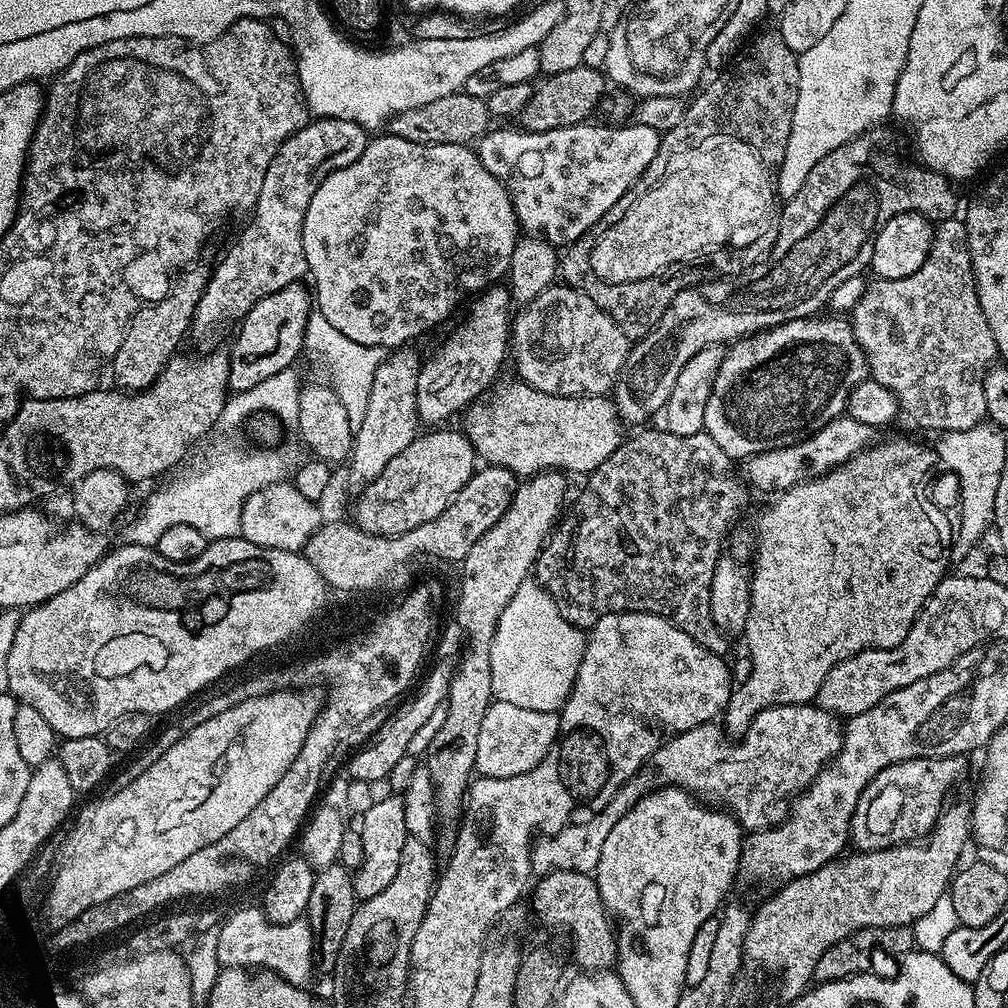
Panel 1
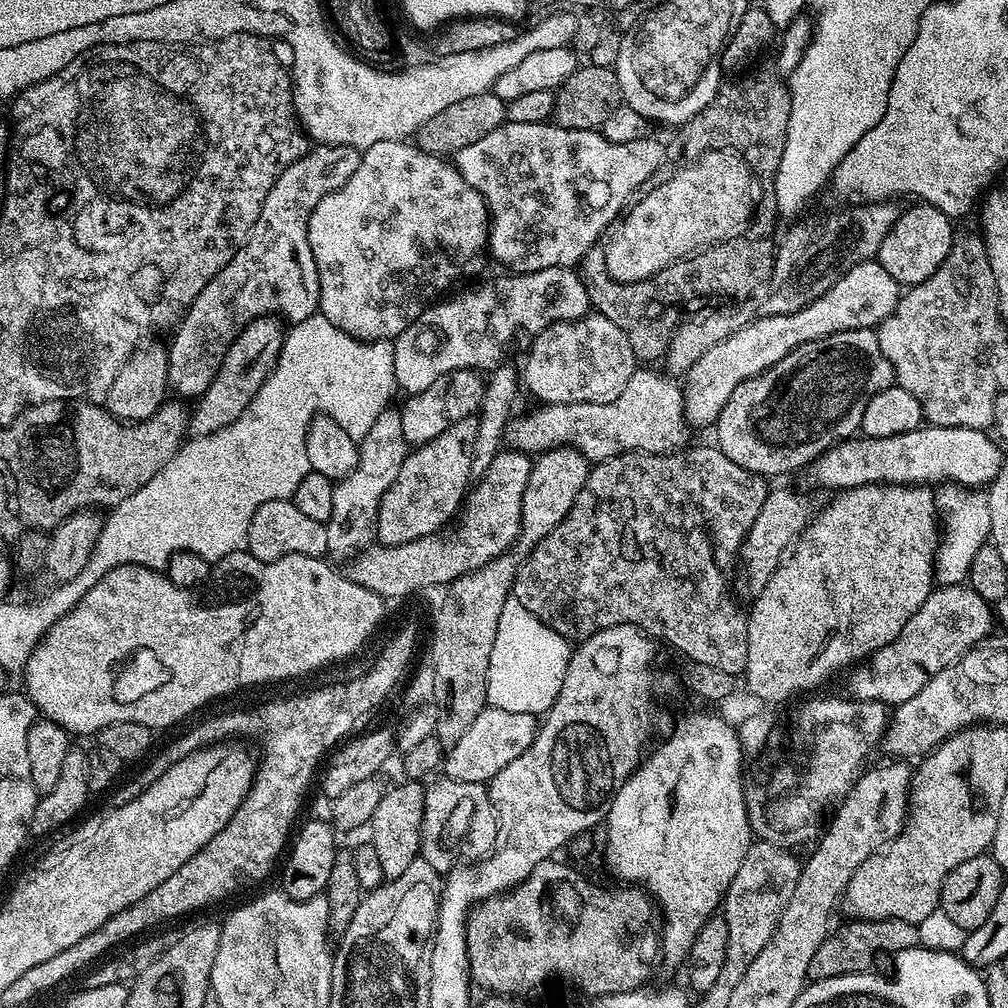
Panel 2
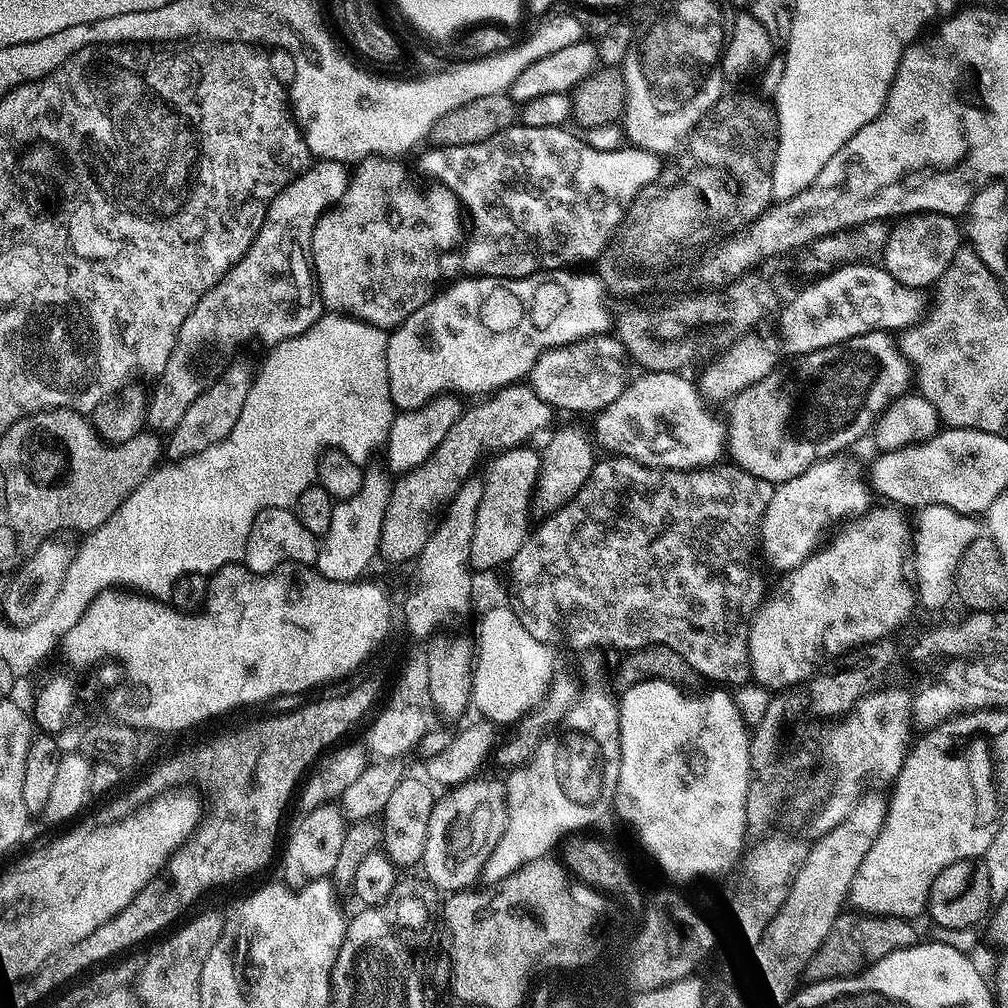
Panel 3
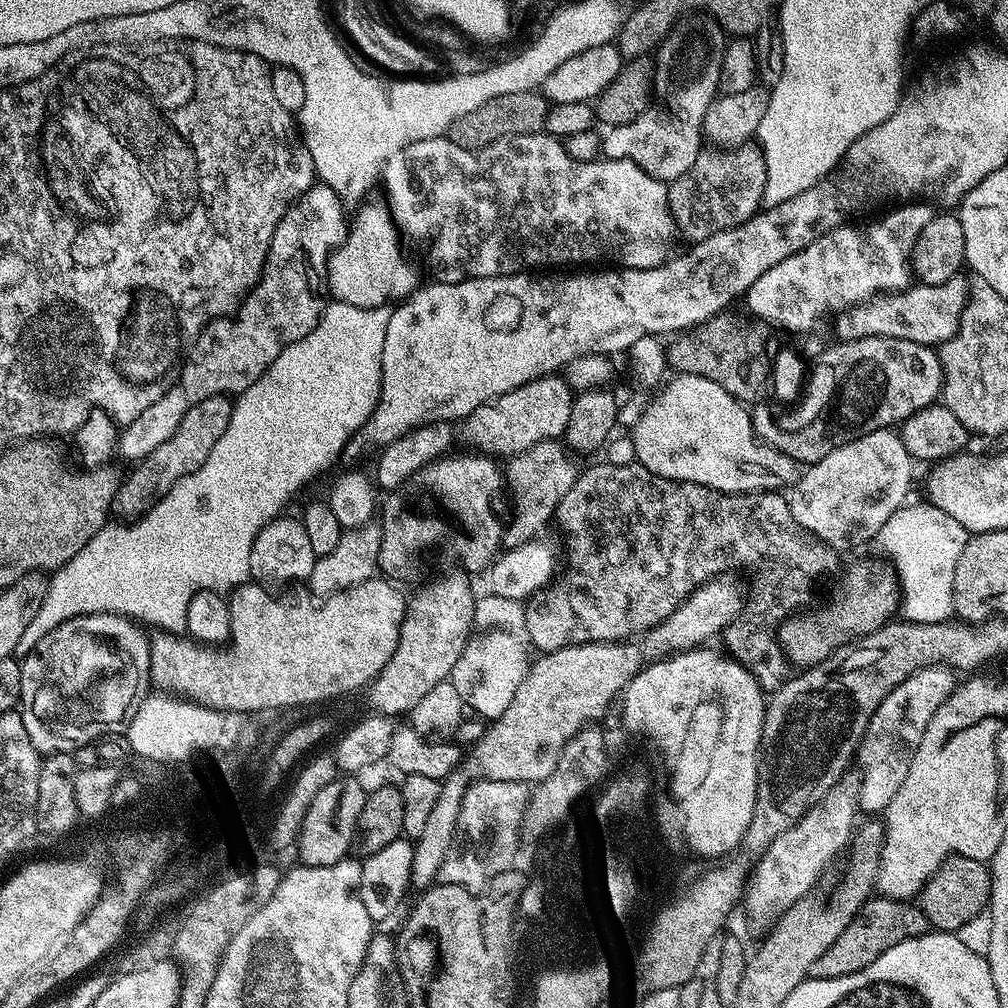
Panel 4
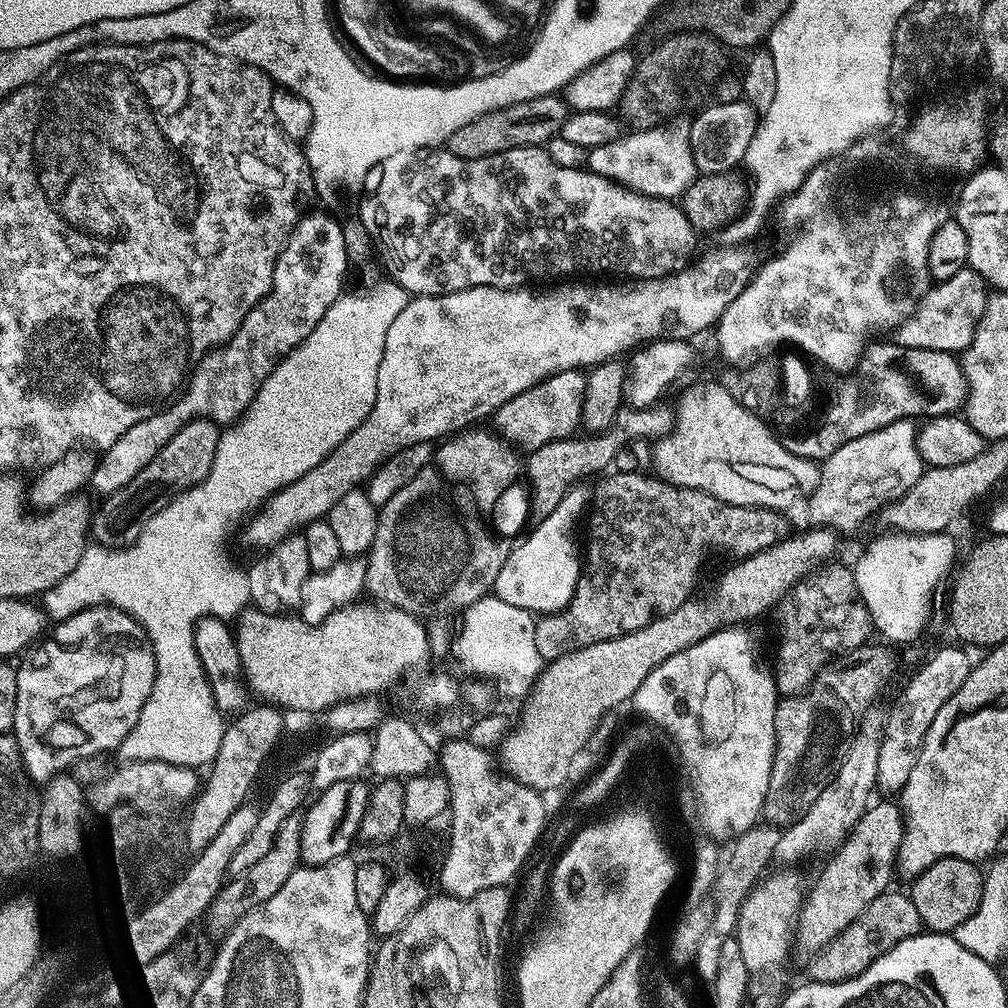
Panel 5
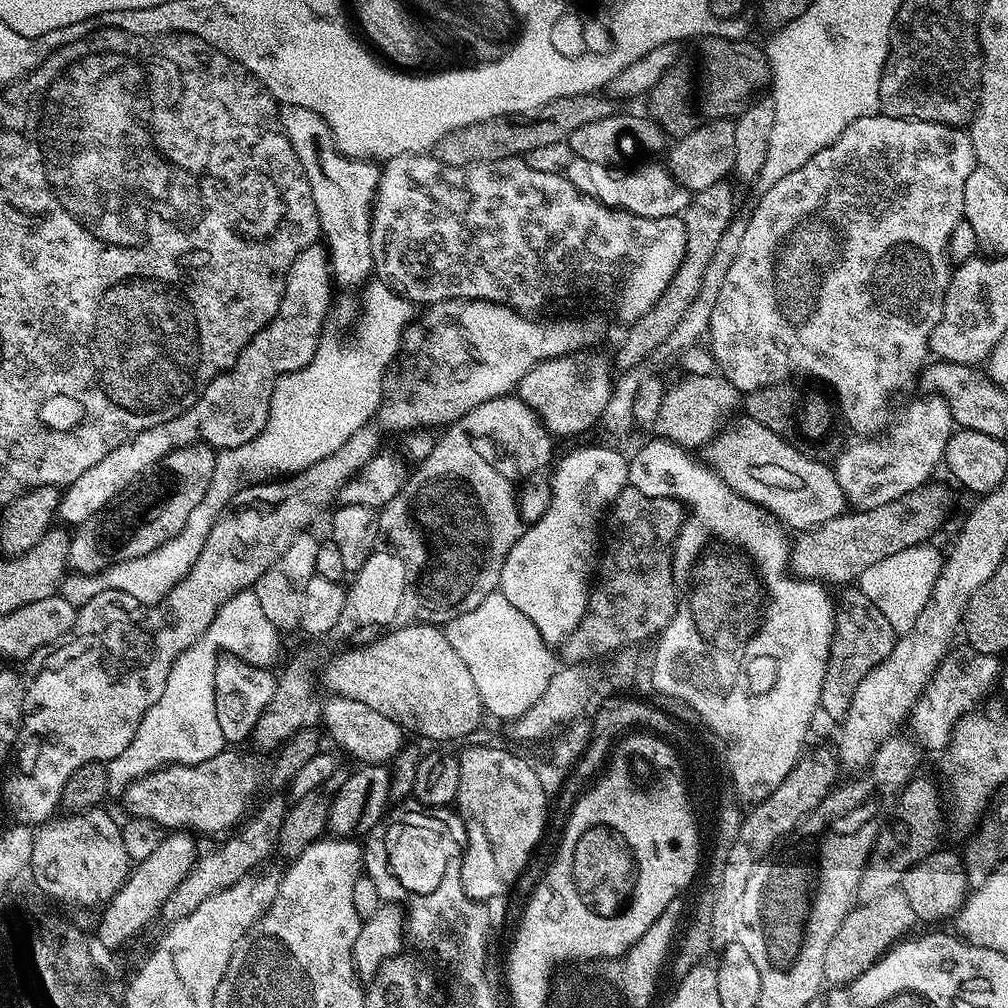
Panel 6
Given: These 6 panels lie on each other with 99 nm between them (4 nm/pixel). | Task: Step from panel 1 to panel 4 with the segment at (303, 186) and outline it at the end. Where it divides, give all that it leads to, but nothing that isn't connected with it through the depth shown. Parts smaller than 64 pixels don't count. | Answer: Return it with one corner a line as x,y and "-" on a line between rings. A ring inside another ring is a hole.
317,182
289,207
288,213
276,227
274,238
270,242
268,257
264,263
264,273
260,276
258,283
245,296
244,301
240,303
231,318
212,320
200,331
199,338
192,341
184,357
184,363
180,365
178,379
173,383
172,388
166,390
166,394
162,394
162,398
158,398
154,406
142,410
142,414
138,414
134,422
123,425
118,436
119,459
139,462
145,460
150,454
154,454
154,450
158,450
158,446
162,446
162,442
167,442
170,434
178,430
190,406
198,406
198,402
215,396
229,398
239,396
247,388
254,386
254,382
258,382
262,374
266,374
274,358
278,358
278,354
282,354
286,346
306,338
306,334
310,334
310,330
318,326
320,315
324,313
326,307
326,297
329,295
326,283
328,258
346,239
350,227
349,217
348,220
344,217
344,206
346,206
345,201
338,194
334,194
330,186

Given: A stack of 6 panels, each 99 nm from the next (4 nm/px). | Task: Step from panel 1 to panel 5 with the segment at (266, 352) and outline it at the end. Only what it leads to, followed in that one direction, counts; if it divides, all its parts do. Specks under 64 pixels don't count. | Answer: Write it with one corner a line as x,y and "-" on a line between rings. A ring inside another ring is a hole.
192,420
158,450
158,454
126,486
114,494
103,497
92,513
90,536
102,548
129,548
143,534
144,527
176,496
201,484
214,466
214,454
218,454
221,425
212,420

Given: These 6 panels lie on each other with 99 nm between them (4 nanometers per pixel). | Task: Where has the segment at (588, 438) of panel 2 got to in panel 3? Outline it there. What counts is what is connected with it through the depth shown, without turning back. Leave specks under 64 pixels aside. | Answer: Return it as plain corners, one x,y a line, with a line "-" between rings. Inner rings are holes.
647,372
640,377
629,379
628,384
595,417
594,436
601,449
609,448
612,454
629,456
631,460
642,462
651,468
707,468
715,465
716,460
726,452
726,424
707,408
705,397
699,387
687,380
687,375
678,372

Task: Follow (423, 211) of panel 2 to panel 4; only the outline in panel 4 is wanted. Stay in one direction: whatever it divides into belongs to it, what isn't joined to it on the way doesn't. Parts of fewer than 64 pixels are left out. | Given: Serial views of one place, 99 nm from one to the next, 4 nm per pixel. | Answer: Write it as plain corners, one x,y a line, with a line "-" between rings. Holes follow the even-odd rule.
383,199
372,200
369,204
364,204
356,212
356,220
354,216
354,223
348,229
348,236
340,244
339,248
332,253
328,258
328,279
326,281
328,285
328,290
333,301
349,304
350,306
358,306
359,308
382,308
391,305
393,302
404,302
411,297
412,293
416,291
417,288
421,287
422,279
416,273
416,268
411,264
410,261
404,257
404,252
400,249
400,240
402,241
401,233
398,231
395,222
392,221
392,211
389,210
387,203

